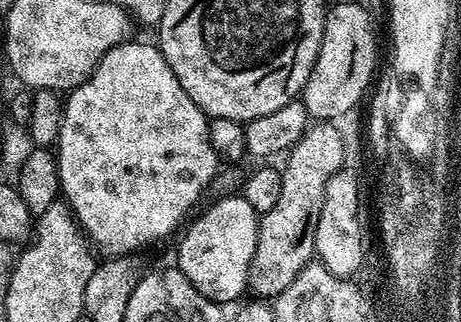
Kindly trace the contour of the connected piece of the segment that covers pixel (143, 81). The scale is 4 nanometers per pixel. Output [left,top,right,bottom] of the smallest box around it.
[57,42,221,257]

